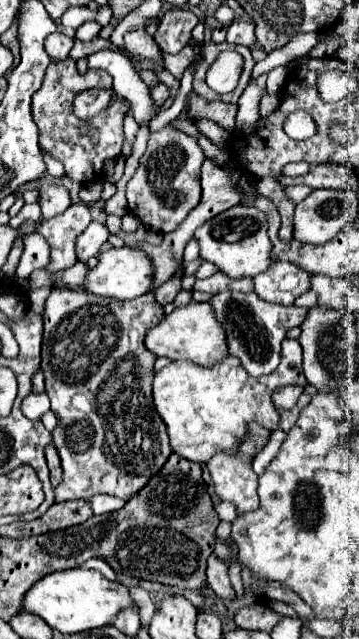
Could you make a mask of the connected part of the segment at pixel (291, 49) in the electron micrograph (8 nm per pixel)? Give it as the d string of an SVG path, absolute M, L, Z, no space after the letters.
M314 32L298 34L282 48L270 52L265 60L256 62L252 78L260 76L264 72L269 72L275 65L285 65L298 57L307 55L323 36L323 33Z

